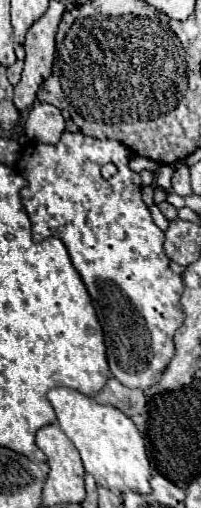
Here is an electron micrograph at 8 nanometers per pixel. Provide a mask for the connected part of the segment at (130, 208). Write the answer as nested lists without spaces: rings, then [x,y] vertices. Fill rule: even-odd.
[[[65,131],[57,145],[29,143],[17,161],[17,171],[29,181],[21,191],[21,203],[31,219],[33,239],[37,243],[47,237],[61,239],[69,251],[73,267],[89,291],[105,335],[111,375],[125,387],[147,389],[159,381],[163,369],[173,357],[173,333],[185,319],[179,303],[183,283],[181,277],[169,269],[169,259],[163,251],[165,233],[153,223],[151,213],[141,199],[141,177],[129,169],[129,155],[131,151],[119,141],[101,141],[83,133]],[[107,163],[113,163],[117,173],[103,179],[101,167]]]

